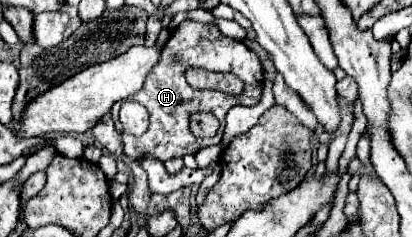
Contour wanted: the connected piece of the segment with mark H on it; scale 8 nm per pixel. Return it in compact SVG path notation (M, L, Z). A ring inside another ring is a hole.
M185 20L179 24L177 32L171 34L169 44L165 46L165 52L161 56L161 62L151 70L151 74L145 80L145 88L131 96L131 100L147 108L149 128L141 136L123 134L123 152L131 158L157 158L161 162L167 162L171 158L195 154L203 146L219 144L225 128L225 114L229 112L229 108L235 104L255 106L261 100L261 90L263 90L263 68L257 54L245 48L243 42L223 36L215 24L199 24ZM189 66L201 66L213 72L233 72L245 82L243 92L237 96L219 90L203 90L203 112L211 112L219 120L219 132L215 134L215 138L209 140L195 136L189 128L191 114L201 112L201 90L195 90L185 82L185 68Z

